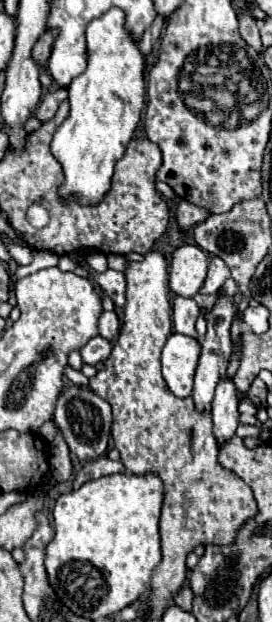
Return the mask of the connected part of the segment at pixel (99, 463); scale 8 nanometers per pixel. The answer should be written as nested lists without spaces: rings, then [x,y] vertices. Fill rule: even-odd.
[[[96,458],[92,462],[87,462],[85,466],[75,475],[73,479],[73,489],[78,490],[82,484],[94,478],[102,478],[108,474],[116,474],[116,472],[124,472],[126,468],[122,466],[122,462],[112,462],[110,458]]]

